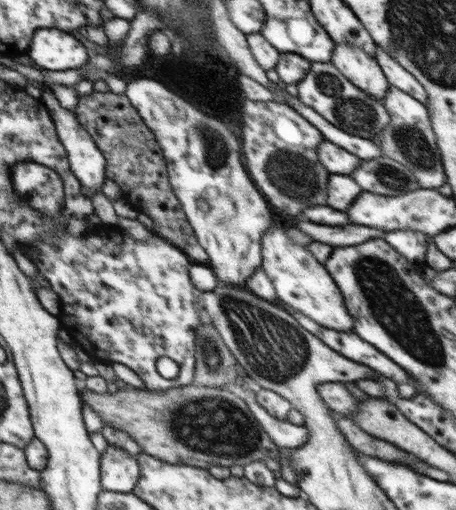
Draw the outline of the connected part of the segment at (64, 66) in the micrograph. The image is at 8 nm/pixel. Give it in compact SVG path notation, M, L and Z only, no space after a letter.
M41 28L33 35L31 59L50 71L66 71L81 68L87 63L87 49L69 32L55 28Z

